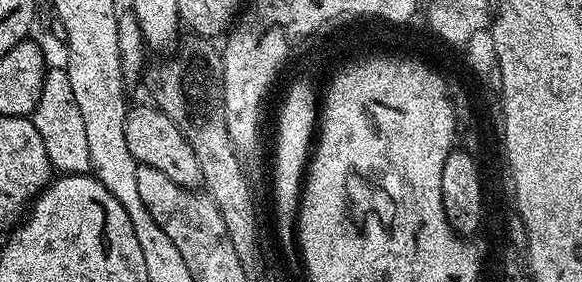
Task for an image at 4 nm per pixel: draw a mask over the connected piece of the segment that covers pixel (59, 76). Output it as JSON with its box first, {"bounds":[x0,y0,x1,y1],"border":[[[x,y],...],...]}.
{"bounds":[31,67,90,176],"border":[[[51,67],[44,73],[42,91],[31,115],[34,127],[41,133],[45,150],[49,154],[52,167],[60,173],[69,176],[81,176],[90,171],[89,144],[87,144],[86,129],[73,98],[73,90],[69,76],[64,67]]]}

